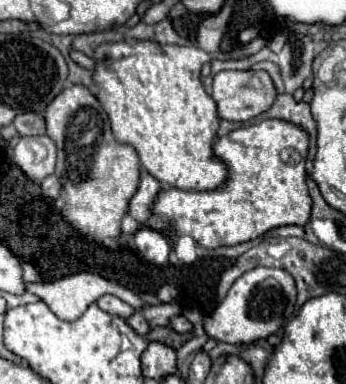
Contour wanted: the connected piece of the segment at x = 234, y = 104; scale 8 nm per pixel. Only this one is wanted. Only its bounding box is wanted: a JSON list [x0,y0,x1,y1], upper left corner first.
[211,70,277,122]

